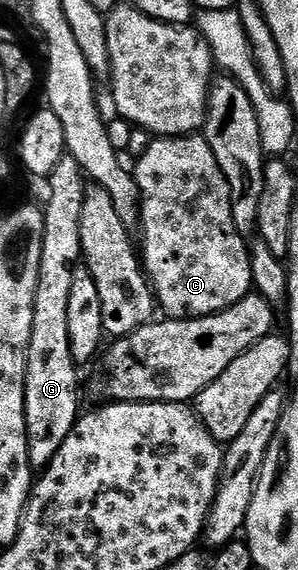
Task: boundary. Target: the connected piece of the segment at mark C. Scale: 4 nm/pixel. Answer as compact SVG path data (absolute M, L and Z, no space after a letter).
M187 134L180 138L154 137L150 141L147 152L143 152L143 156L136 159L132 175L137 182L137 200L139 203L139 231L141 230L139 257L143 263L143 269L148 277L160 313L162 310L162 315L165 318L202 318L203 316L223 312L227 308L239 304L239 300L246 298L254 289L247 238L246 235L239 232L239 228L235 228L235 220L231 216L231 196L227 188L227 180L223 176L223 168L219 168L219 160L215 160L215 152L211 152L205 137L197 134Z

